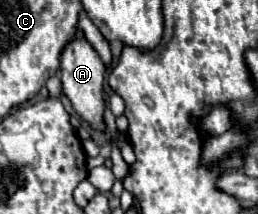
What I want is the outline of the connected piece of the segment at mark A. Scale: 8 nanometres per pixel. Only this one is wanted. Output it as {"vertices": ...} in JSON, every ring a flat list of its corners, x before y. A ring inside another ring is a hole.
{"vertices":[[76,35,60,55,60,79,62,91,72,101,74,109,82,119,86,119,94,129,104,129,102,113,104,113,104,99,102,99,102,85,104,85,106,67,94,47,88,43,84,35]]}

